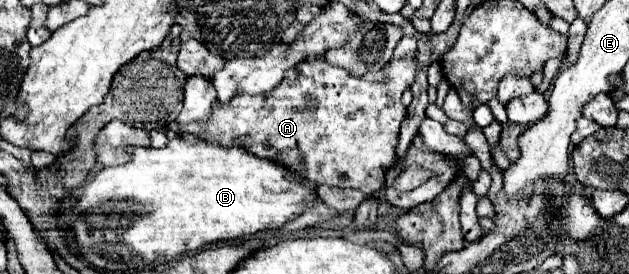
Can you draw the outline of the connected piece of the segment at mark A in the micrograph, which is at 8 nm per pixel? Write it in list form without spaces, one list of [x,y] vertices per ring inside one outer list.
[[[410,52],[406,54],[404,58],[396,58],[396,60],[390,60],[382,70],[386,74],[384,80],[380,82],[368,82],[364,78],[356,78],[352,74],[348,74],[344,68],[338,68],[338,66],[330,66],[328,62],[324,60],[304,60],[292,68],[286,70],[284,74],[284,80],[272,88],[270,92],[266,94],[258,94],[258,96],[250,96],[250,94],[240,94],[240,96],[234,96],[228,104],[216,104],[212,108],[212,116],[208,120],[208,124],[188,124],[188,128],[180,128],[176,122],[172,122],[168,128],[174,130],[174,132],[190,132],[190,134],[200,134],[205,141],[216,142],[224,148],[230,148],[232,144],[240,144],[244,150],[248,150],[250,154],[258,156],[258,158],[268,158],[272,162],[278,162],[278,164],[284,164],[286,168],[290,168],[292,172],[300,174],[304,180],[308,180],[310,184],[318,186],[318,184],[328,184],[328,186],[340,186],[340,188],[356,188],[356,190],[362,190],[364,194],[374,194],[378,192],[382,186],[384,186],[384,170],[390,168],[394,162],[396,162],[396,144],[398,144],[398,130],[400,130],[400,122],[406,118],[406,106],[400,102],[404,90],[408,90],[414,80],[416,80],[416,68],[418,68],[418,52]]]

